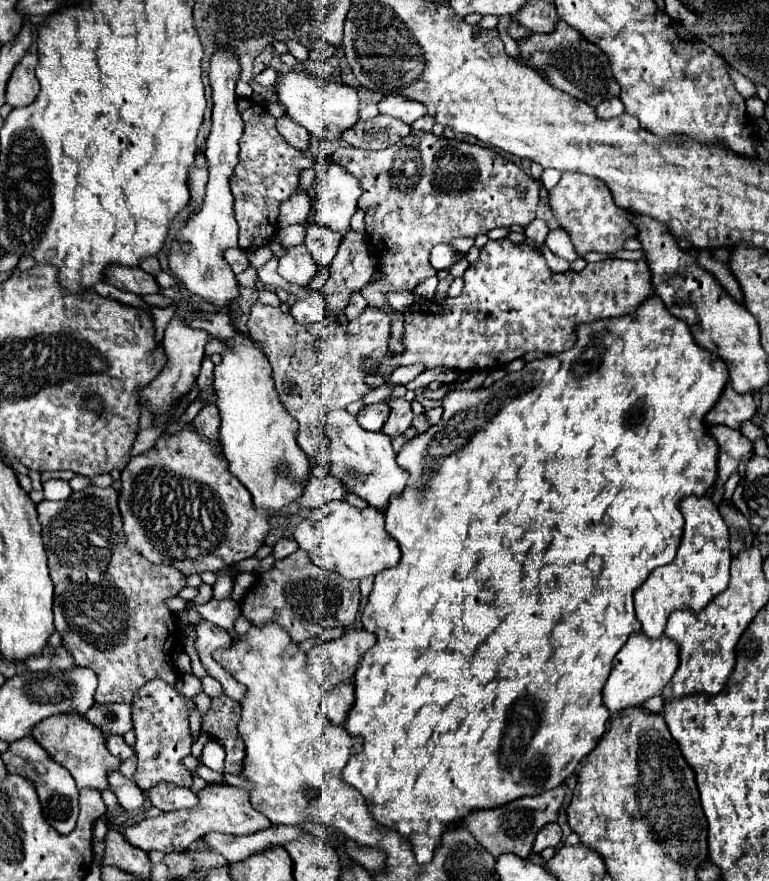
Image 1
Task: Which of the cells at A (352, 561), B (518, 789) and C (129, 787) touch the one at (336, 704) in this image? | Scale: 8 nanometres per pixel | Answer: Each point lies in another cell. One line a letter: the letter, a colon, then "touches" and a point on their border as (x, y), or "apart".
A: apart
B: touches (352, 706)
C: apart

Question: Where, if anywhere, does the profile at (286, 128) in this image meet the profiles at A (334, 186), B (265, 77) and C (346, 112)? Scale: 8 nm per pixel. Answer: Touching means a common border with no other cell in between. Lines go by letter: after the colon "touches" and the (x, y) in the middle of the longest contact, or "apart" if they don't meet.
A: apart
B: apart
C: touches (298, 123)

